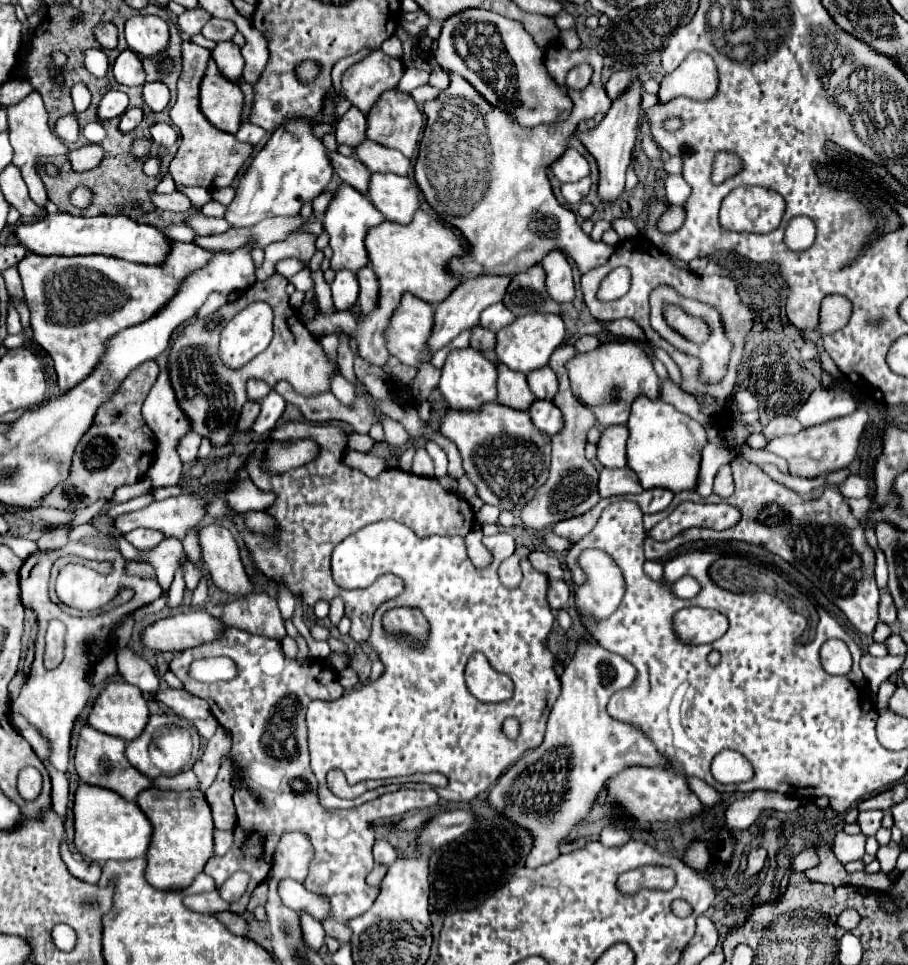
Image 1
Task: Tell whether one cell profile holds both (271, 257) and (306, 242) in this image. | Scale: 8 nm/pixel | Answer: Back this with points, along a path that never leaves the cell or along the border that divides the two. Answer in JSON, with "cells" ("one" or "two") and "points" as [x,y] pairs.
{"cells":"one","points":[[288,247]]}

